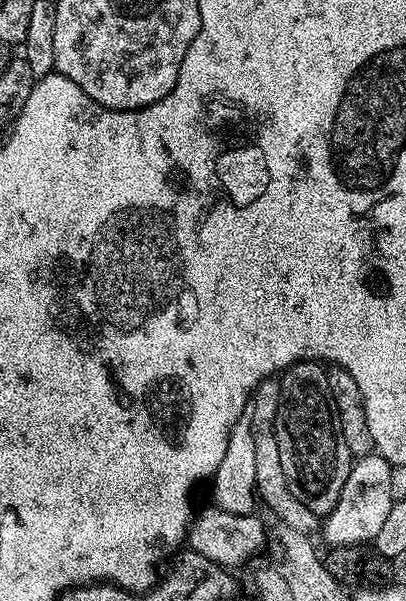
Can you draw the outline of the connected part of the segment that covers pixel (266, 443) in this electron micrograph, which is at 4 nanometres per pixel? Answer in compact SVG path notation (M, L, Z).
M276 379L263 380L256 392L251 397L251 434L255 434L255 474L257 482L257 495L260 501L273 508L280 523L291 526L293 530L299 530L306 534L318 531L319 518L295 494L291 494L287 473L283 470L283 462L279 458L279 438L275 438L275 418L279 410L279 398L281 397L281 386Z

